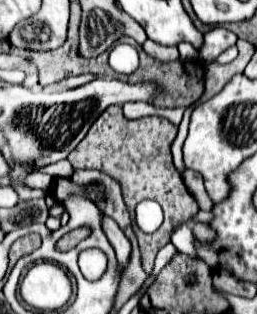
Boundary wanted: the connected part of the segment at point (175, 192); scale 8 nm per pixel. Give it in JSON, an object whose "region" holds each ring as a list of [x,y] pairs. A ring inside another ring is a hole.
{"region":[[[111,106],[107,108],[95,124],[89,128],[87,136],[79,142],[79,146],[69,154],[69,162],[75,170],[79,168],[95,168],[103,174],[109,174],[113,180],[121,184],[123,200],[127,204],[127,210],[131,215],[132,227],[137,236],[139,250],[141,252],[141,264],[145,272],[151,272],[153,260],[161,246],[170,242],[171,230],[179,226],[181,222],[187,222],[199,208],[185,184],[181,175],[177,172],[173,158],[171,158],[171,142],[177,136],[177,126],[171,124],[165,118],[151,116],[151,118],[137,118],[137,120],[127,120],[121,112],[121,106]],[[141,200],[155,200],[161,204],[164,213],[164,221],[161,228],[153,234],[143,234],[136,226],[135,206]]]}

